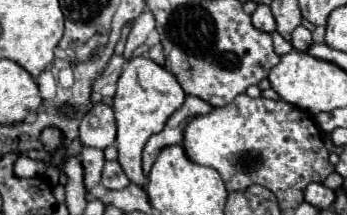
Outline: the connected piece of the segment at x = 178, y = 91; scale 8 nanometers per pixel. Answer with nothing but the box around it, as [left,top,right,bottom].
[113,57,185,187]

